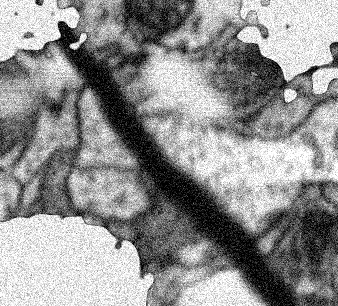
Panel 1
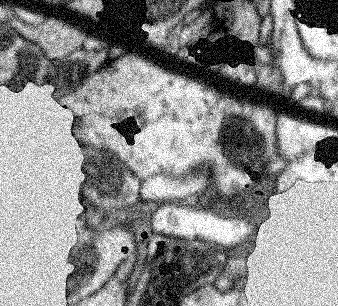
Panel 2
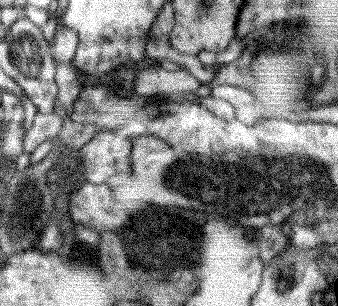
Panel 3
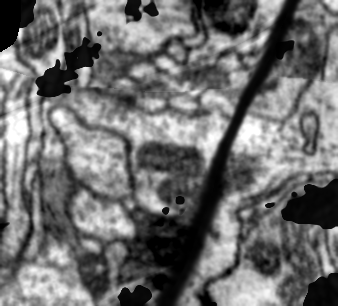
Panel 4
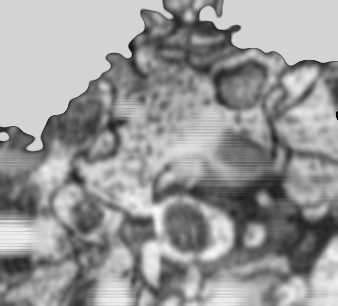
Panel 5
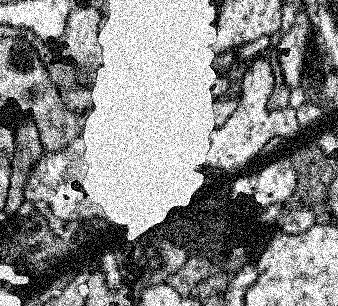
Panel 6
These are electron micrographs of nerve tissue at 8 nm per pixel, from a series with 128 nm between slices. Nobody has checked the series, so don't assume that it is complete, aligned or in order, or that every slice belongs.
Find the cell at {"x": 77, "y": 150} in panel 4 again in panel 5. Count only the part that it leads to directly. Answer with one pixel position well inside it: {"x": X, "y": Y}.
{"x": 317, "y": 128}

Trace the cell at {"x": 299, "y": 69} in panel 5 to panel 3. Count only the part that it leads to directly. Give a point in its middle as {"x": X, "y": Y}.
{"x": 103, "y": 100}

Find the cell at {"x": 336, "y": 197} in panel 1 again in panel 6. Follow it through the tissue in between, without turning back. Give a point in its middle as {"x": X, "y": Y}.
{"x": 29, "y": 145}

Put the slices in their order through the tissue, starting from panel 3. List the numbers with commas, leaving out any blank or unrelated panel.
3, 4, 1, 6, 2, 5

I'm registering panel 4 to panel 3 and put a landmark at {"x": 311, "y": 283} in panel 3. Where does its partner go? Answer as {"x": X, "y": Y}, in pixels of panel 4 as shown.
{"x": 292, "y": 284}

